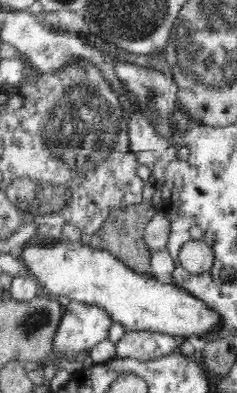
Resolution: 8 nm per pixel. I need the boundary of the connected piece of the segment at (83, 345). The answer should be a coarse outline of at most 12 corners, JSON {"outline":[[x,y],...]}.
{"outline":[[71,300],[50,356],[88,352],[108,339],[112,315]]}

